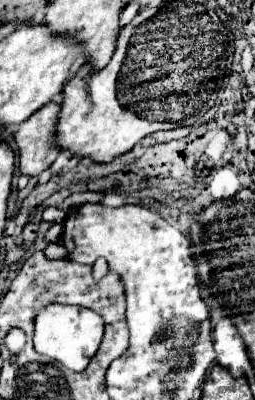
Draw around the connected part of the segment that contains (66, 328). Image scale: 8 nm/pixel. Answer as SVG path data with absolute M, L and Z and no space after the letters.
M48 304L44 306L34 322L34 348L40 354L64 364L66 368L80 372L88 366L88 360L96 354L104 334L104 320L97 313L82 306Z

